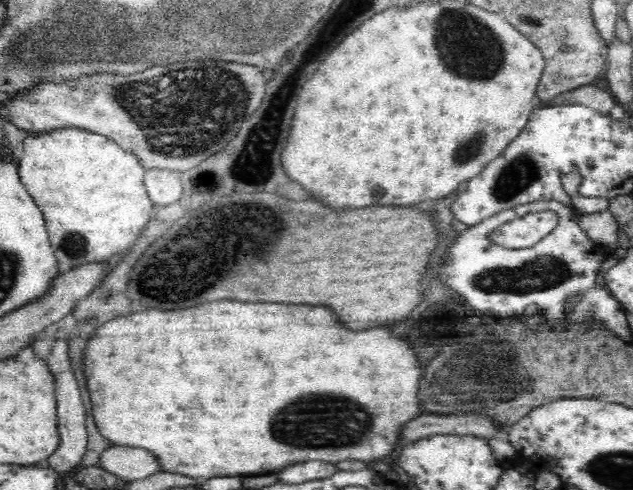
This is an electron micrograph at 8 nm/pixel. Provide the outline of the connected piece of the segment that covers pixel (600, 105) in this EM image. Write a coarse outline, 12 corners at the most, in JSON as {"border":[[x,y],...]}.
{"border":[[595,85],[577,87],[550,100],[551,106],[581,104],[607,115],[617,103]]}

